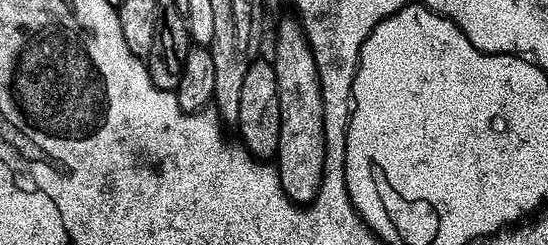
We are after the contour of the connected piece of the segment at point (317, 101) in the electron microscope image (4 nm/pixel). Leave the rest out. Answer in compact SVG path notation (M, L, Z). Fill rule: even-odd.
M289 19L277 31L277 59L272 60L279 81L279 101L283 113L283 129L279 137L279 153L275 160L281 184L287 197L298 205L317 202L325 180L327 137L325 136L324 93L312 46L300 22Z

